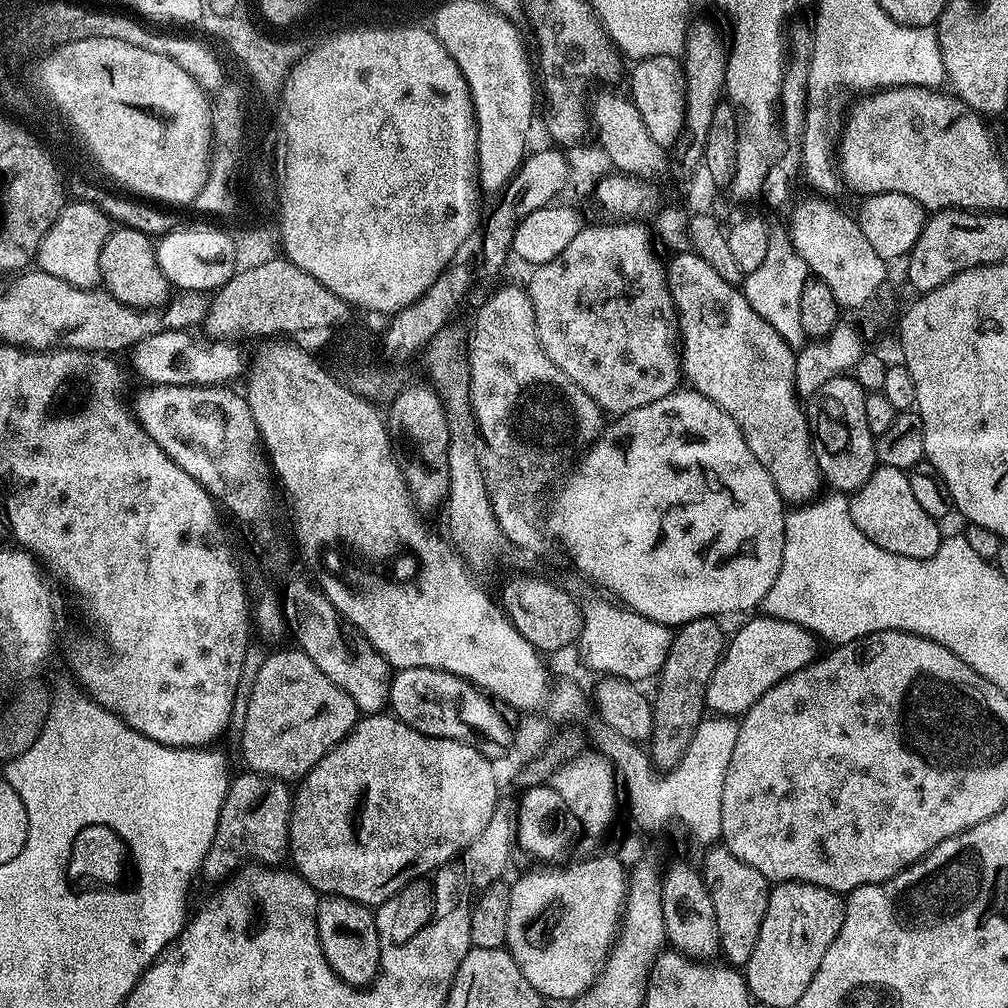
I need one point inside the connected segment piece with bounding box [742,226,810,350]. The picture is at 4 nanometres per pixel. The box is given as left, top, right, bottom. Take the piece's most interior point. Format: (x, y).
(774, 289)

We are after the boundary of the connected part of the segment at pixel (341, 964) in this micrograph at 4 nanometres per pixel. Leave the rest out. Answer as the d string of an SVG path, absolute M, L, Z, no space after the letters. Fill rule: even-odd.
M324 896L316 905L316 929L326 962L348 984L367 986L380 971L380 939L373 909L350 898Z

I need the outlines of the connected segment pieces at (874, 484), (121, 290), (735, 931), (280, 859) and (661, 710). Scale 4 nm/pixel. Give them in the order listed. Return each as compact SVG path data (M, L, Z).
M880 464L872 471L865 484L851 493L848 505L850 518L854 518L854 526L866 534L874 546L882 546L882 550L890 550L890 554L902 554L906 558L925 560L940 549L942 531L937 521L914 499L910 491L908 472L903 468Z
M116 226L109 231L106 242L102 246L100 279L103 287L111 296L118 298L118 302L130 308L160 310L167 305L170 299L170 285L166 274L162 274L158 266L153 237L138 229Z
M715 846L703 853L702 875L714 902L714 918L718 922L720 952L732 966L747 966L750 954L754 954L754 942L758 942L758 930L762 930L762 918L766 918L770 882L754 866L746 866L742 858L734 858L730 850Z
M244 770L240 777L228 785L228 793L222 802L214 842L204 859L203 875L215 882L231 877L245 863L280 866L289 855L288 816L292 813L293 793L289 785L272 776Z
M712 618L692 620L679 625L673 635L669 656L658 675L660 693L656 700L654 696L651 701L652 732L646 741L646 753L653 769L667 770L678 766L690 746L696 727L705 719L708 683L726 647L726 632L724 636L716 624L719 623Z

